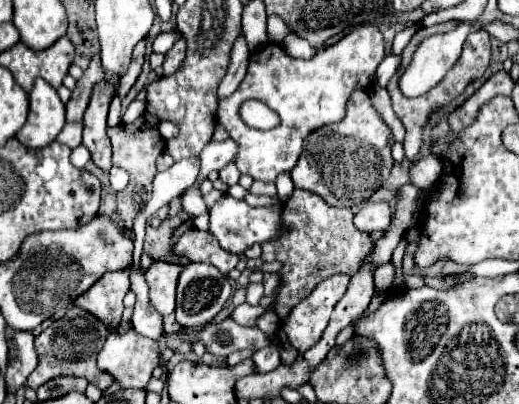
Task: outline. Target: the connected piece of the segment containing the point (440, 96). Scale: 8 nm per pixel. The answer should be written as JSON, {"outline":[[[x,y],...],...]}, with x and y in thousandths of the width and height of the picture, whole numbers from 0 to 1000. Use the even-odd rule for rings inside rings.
{"outline":[[[913,79],[902,89],[898,109],[894,109],[894,124],[890,124],[890,139],[882,144],[882,153],[863,173],[863,183],[832,218],[825,223],[821,233],[805,238],[805,243],[782,243],[775,228],[771,228],[771,213],[767,213],[767,198],[771,188],[759,188],[748,208],[748,228],[755,238],[755,262],[759,262],[759,277],[767,282],[767,292],[775,297],[778,317],[782,317],[782,347],[778,347],[778,376],[782,376],[782,396],[786,401],[798,401],[802,396],[802,381],[809,376],[813,366],[813,327],[829,297],[829,287],[836,277],[844,277],[848,267],[855,267],[859,257],[867,257],[875,243],[882,243],[898,213],[913,198],[925,198],[944,158],[944,84],[940,79]]]}

